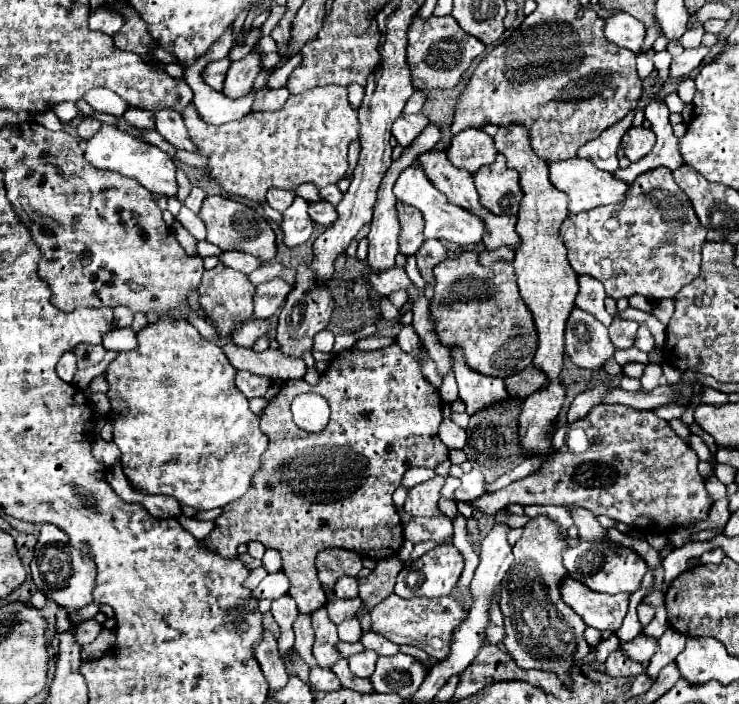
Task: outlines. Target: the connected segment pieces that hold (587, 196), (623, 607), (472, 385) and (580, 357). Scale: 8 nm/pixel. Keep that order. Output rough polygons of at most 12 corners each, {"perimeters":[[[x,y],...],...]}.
{"perimeters":[[[588,159],[550,161],[550,181],[582,213],[624,199],[628,185]],[[572,577],[564,603],[600,631],[620,629],[630,593],[596,593]],[[454,349],[454,373],[468,415],[502,403],[504,381],[468,369]],[[582,309],[566,327],[566,355],[598,371],[614,357],[608,329]]]}

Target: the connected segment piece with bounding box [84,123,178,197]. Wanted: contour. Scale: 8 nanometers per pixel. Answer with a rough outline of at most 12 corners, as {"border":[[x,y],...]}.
{"border":[[102,123],[84,143],[92,167],[152,193],[178,191],[172,159]]}

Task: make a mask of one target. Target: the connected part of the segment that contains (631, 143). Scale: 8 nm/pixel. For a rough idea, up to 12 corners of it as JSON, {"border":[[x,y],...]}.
{"border":[[630,127],[622,137],[626,157],[640,161],[656,145],[652,129]]}

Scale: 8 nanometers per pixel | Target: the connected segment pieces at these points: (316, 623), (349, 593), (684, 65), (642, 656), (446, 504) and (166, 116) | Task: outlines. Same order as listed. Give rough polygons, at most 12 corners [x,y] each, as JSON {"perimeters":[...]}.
{"perimeters":[[[324,607],[312,613],[314,657],[329,668],[340,659],[336,625]],[[344,577],[336,583],[334,595],[356,597],[356,579]],[[708,47],[688,49],[670,65],[670,77],[688,77],[708,59]],[[638,635],[620,643],[624,655],[648,665],[656,639]],[[440,497],[438,507],[451,521],[459,514],[457,503]],[[156,111],[158,133],[176,149],[196,153],[184,119],[176,111]]]}

